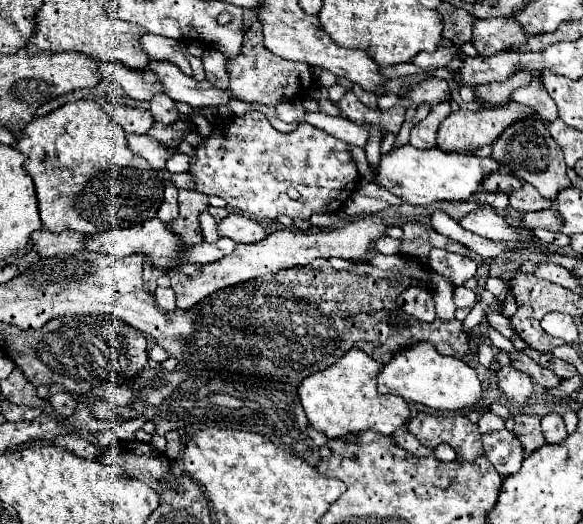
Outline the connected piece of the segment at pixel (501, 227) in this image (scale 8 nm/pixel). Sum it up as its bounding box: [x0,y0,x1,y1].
[461,207,547,247]

